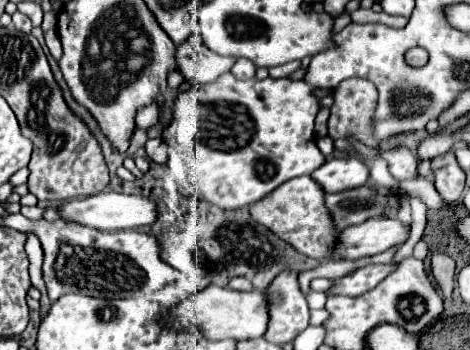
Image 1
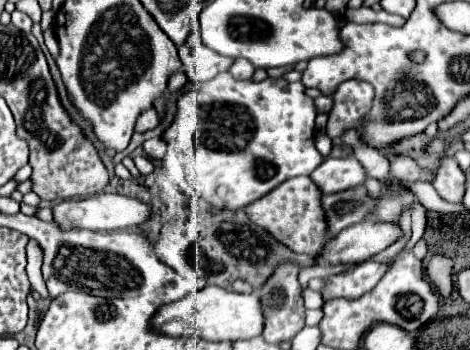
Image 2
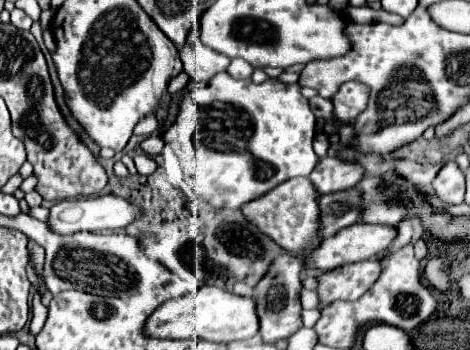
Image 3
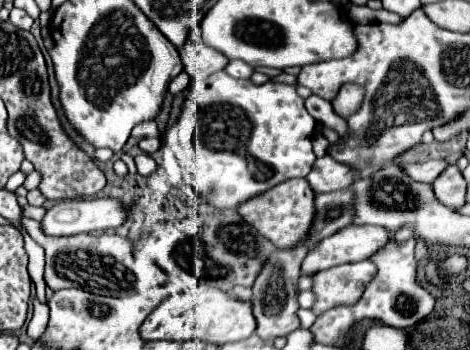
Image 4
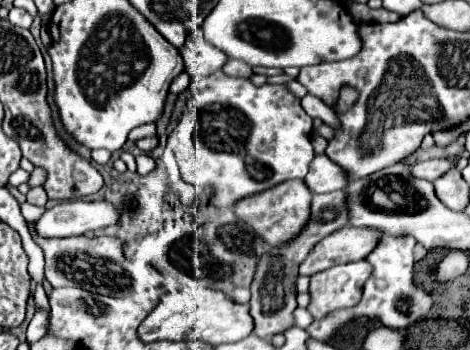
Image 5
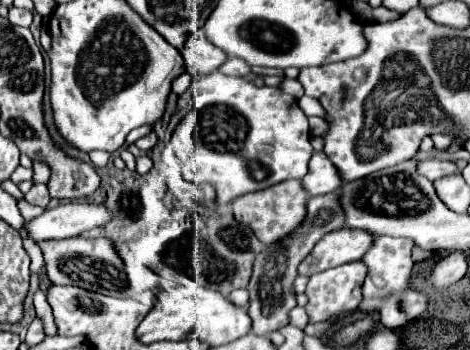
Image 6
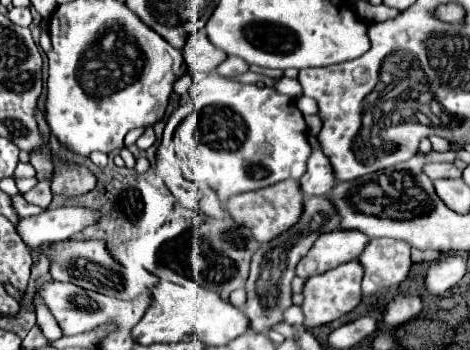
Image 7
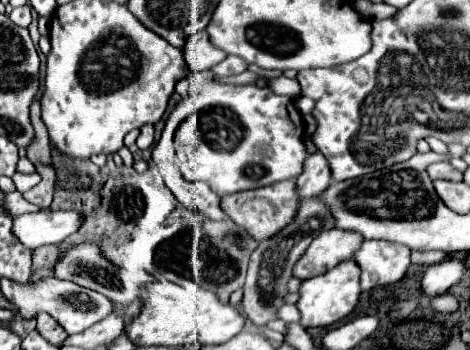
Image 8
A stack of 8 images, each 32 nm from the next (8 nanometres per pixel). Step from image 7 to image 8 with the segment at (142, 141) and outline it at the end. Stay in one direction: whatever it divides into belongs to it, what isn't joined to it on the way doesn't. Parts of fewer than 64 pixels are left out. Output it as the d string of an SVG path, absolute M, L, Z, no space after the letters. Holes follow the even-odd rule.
M146 124L146 126L142 126L142 132L140 132L138 140L136 140L136 146L138 146L140 150L146 150L146 148L150 148L152 144L154 144L154 126L152 126L152 124Z

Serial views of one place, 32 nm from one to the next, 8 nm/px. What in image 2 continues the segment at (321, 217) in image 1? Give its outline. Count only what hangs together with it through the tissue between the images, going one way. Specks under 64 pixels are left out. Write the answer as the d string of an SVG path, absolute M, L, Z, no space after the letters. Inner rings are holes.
M292 178L278 188L274 188L268 196L252 202L246 208L246 214L254 224L260 224L264 230L268 230L276 240L292 248L294 252L308 254L312 258L318 258L330 240L328 236L328 222L324 220L324 208L320 206L322 192L320 188L308 178Z

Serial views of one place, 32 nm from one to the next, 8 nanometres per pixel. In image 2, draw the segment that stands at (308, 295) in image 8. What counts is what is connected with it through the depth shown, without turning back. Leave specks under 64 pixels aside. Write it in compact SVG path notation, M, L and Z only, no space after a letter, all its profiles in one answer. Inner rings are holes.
M362 262L358 266L348 268L344 274L326 278L326 286L322 290L324 300L330 298L360 298L364 292L372 290L384 272L388 270L388 264L378 264L378 262Z

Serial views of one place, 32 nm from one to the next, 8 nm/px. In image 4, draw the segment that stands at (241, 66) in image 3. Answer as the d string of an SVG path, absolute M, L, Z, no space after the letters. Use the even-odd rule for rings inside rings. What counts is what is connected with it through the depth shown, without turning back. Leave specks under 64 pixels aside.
M230 60L230 64L226 66L226 72L234 78L250 78L254 68L250 64L244 64L242 60Z

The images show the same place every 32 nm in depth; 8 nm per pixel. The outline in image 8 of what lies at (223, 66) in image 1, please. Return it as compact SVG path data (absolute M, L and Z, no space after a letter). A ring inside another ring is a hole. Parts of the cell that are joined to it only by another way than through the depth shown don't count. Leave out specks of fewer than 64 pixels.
M200 30L188 38L184 58L188 62L190 72L206 72L212 70L220 60L224 60L226 54L210 42L206 30Z

